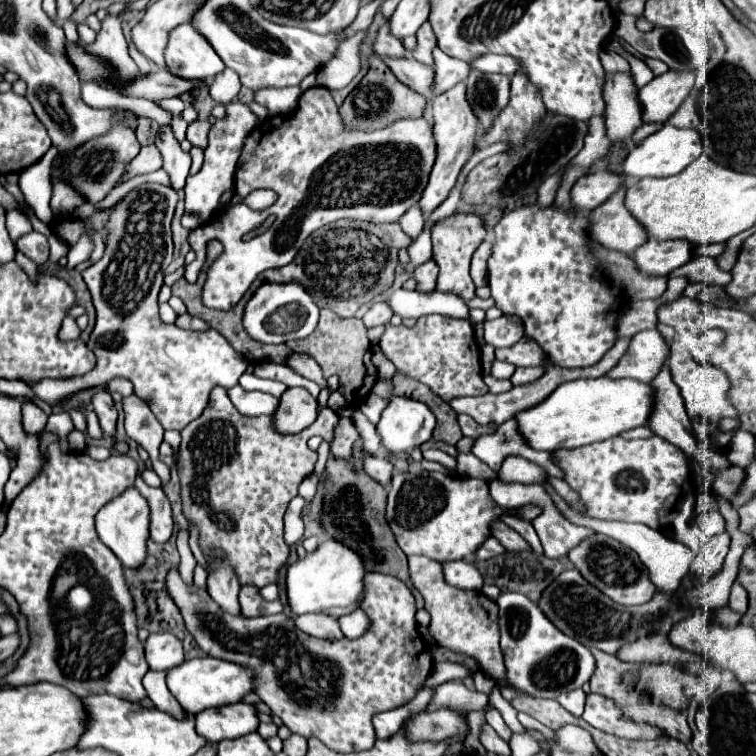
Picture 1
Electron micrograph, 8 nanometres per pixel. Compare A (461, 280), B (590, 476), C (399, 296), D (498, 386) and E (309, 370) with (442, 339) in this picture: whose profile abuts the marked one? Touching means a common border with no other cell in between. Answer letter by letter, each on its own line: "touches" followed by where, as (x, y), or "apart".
A: apart
B: apart
C: touches (444, 316)
D: touches (485, 383)
E: apart

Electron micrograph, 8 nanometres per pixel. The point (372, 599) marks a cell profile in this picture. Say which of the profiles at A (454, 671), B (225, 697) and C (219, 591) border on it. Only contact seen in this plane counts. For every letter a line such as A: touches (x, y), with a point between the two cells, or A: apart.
A: touches (428, 674)
B: touches (236, 664)
C: touches (221, 607)

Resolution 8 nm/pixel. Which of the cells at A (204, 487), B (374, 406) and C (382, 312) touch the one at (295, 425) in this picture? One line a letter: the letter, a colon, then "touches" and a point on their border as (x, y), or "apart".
A: touches (291, 433)
B: apart
C: apart

